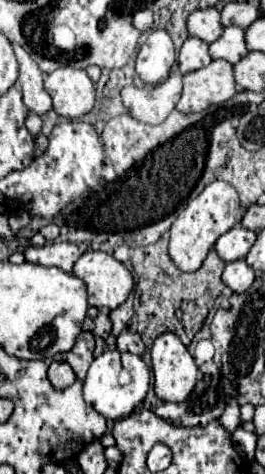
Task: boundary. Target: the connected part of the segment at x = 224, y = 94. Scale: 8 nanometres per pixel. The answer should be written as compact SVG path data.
M211 61L211 65L183 77L183 95L177 103L177 111L197 113L209 105L225 103L235 95L233 65L229 61Z

